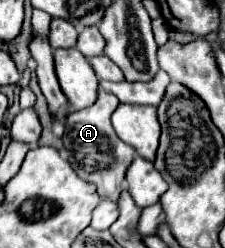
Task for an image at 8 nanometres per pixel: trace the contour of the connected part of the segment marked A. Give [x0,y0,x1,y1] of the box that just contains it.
[64,88,134,200]

